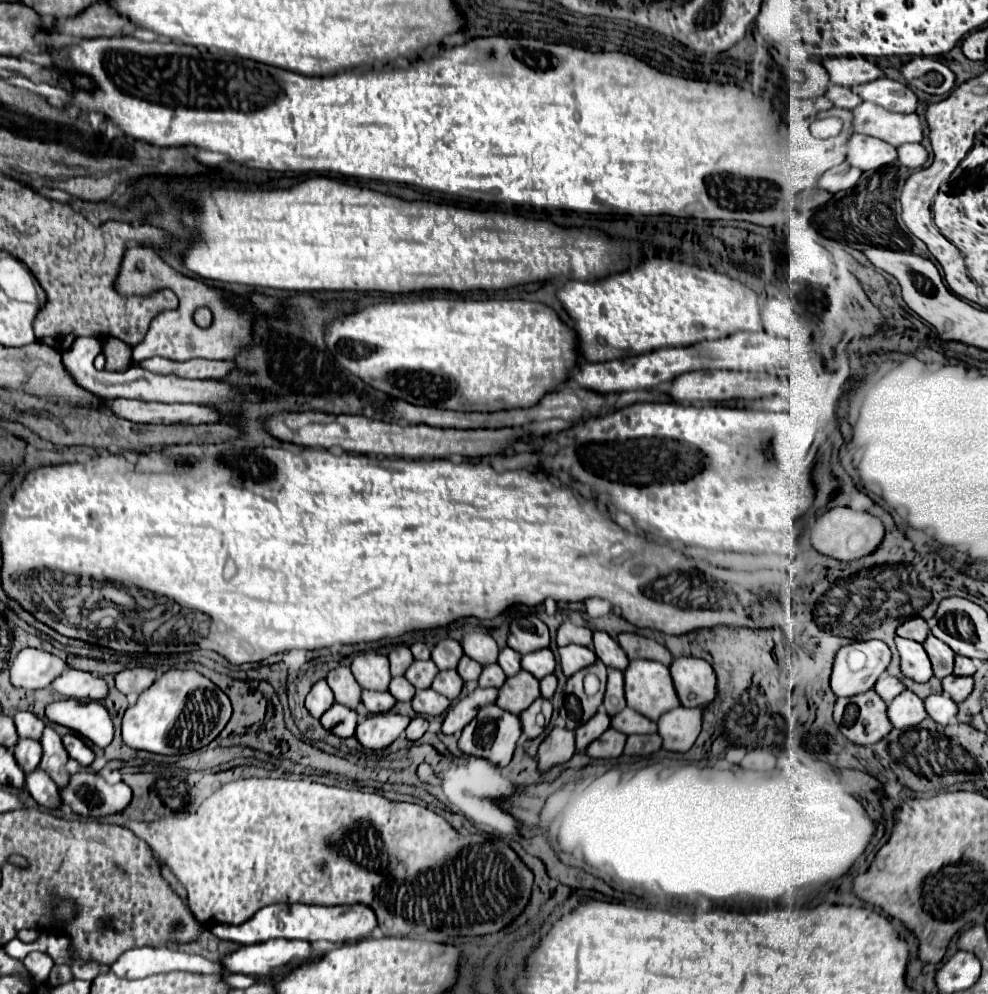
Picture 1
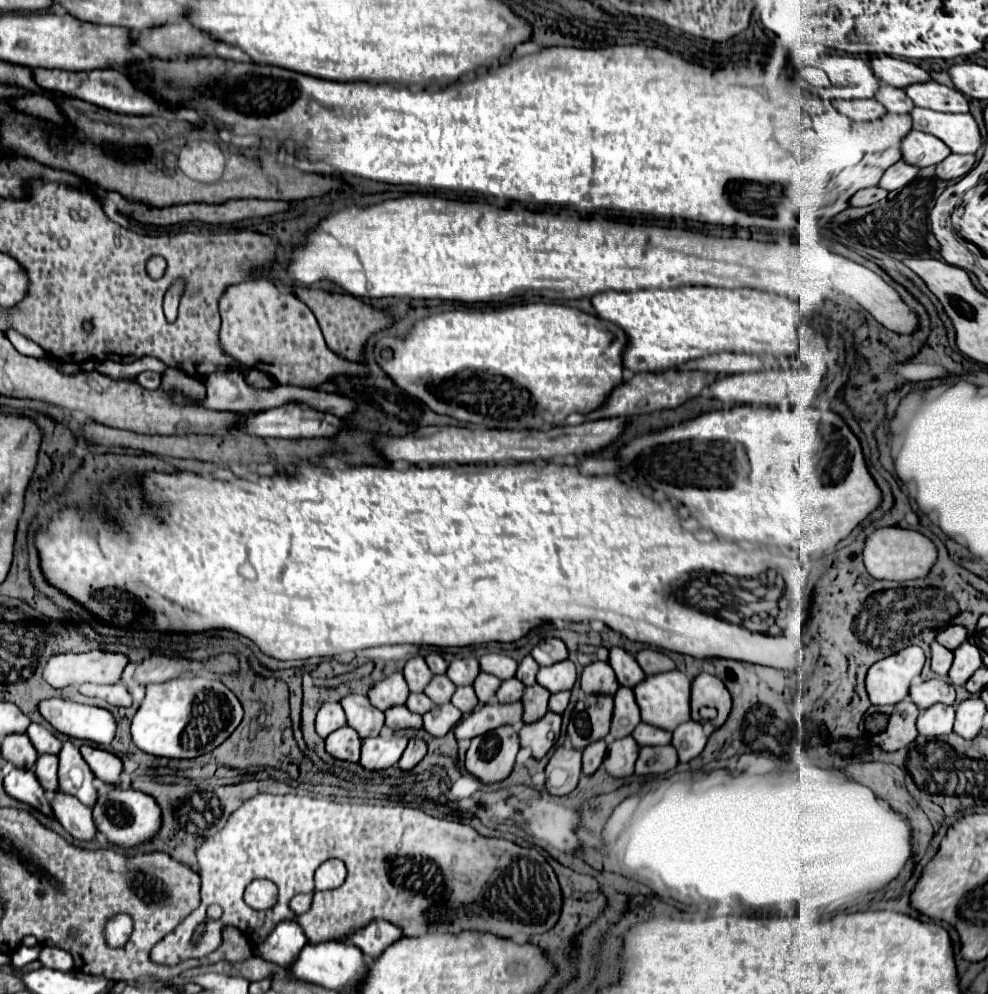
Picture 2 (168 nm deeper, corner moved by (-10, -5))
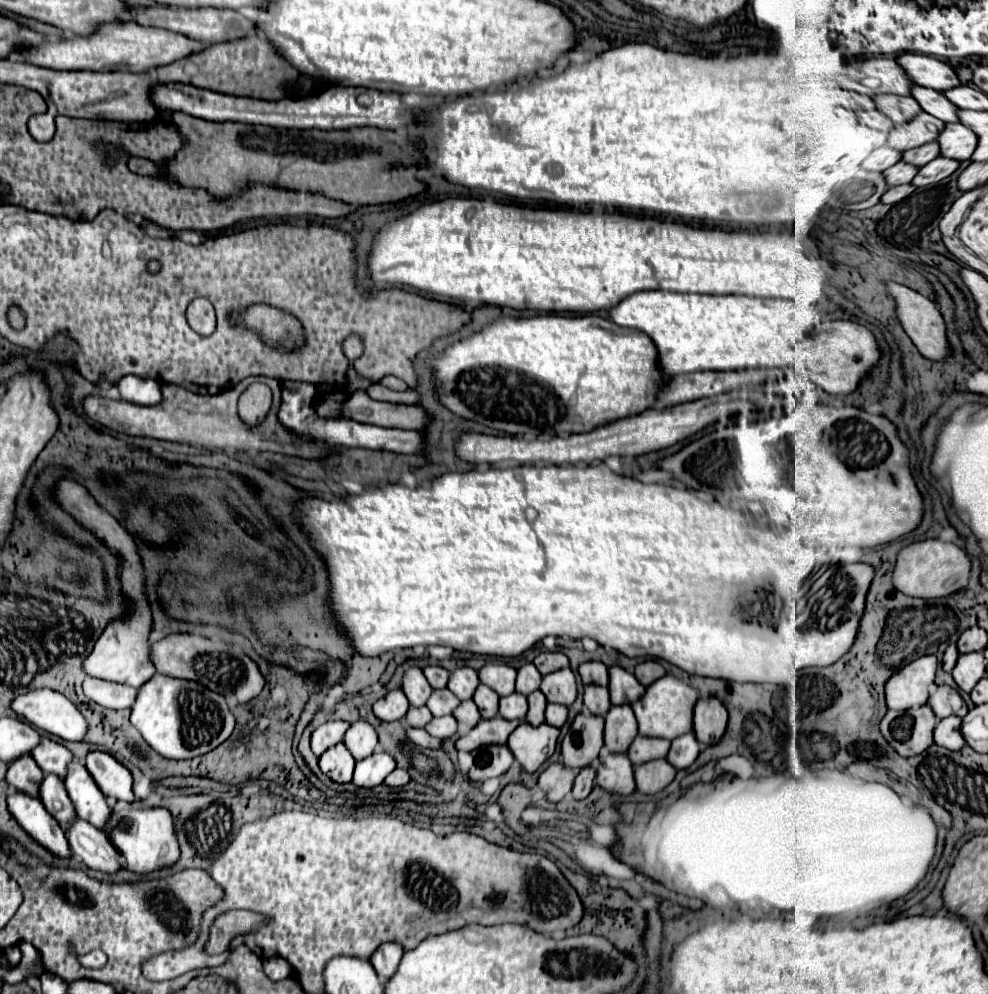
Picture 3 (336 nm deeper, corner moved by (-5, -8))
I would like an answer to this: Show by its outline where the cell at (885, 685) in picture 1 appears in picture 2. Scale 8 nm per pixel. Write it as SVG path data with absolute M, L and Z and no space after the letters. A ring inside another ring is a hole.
M938 677L932 681L916 681L910 689L910 697L914 703L918 703L920 709L928 709L936 703L944 703L944 705L956 705L956 691L954 687Z

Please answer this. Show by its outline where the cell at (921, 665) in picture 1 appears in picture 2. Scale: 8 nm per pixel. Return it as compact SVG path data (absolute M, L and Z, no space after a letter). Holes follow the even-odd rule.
M932 643L932 671L946 677L952 667L952 661L954 661L954 653L948 647L940 643Z

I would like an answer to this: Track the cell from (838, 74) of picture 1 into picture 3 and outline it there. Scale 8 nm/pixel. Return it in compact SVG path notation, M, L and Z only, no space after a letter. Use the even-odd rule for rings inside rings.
M901 54L893 58L895 62L901 62L905 70L909 70L909 78L913 78L913 84L933 88L933 90L949 90L959 86L959 78L955 72L941 60L933 56L921 56L921 54Z

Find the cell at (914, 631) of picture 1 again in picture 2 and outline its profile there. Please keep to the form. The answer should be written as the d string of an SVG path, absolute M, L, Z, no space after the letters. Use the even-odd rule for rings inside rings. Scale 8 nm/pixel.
M950 625L946 627L946 631L942 631L938 635L938 643L942 643L944 647L950 647L950 649L956 649L958 645L962 645L964 641L968 639L968 631L966 627L960 627L960 625Z

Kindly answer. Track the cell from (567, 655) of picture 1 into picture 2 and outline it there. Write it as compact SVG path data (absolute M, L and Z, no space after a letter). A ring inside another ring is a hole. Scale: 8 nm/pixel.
M596 661L584 667L580 677L580 687L586 695L614 695L618 691L618 681L608 663Z

